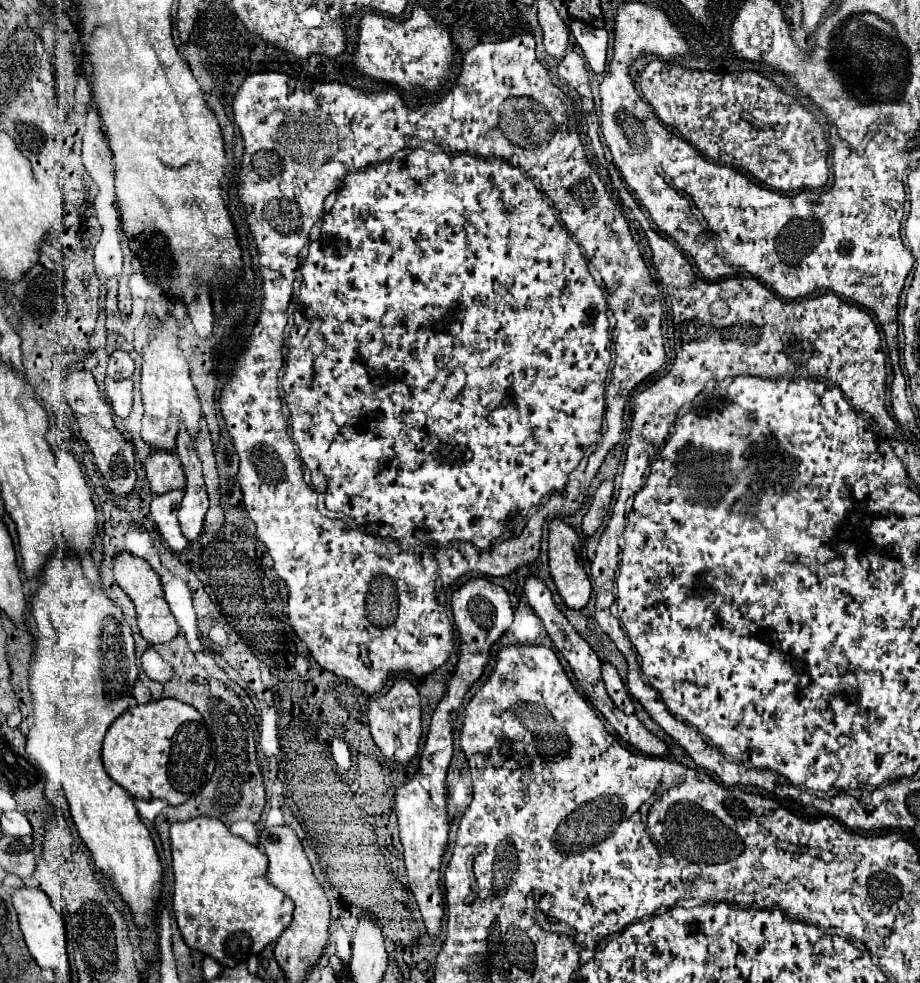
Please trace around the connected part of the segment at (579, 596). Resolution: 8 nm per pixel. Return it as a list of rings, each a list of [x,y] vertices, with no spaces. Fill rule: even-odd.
[[[553,518],[549,522],[549,570],[557,586],[557,592],[567,608],[583,608],[591,594],[591,584],[583,570],[583,560],[579,552],[581,552],[581,538],[575,532],[575,528],[565,524],[561,518]]]

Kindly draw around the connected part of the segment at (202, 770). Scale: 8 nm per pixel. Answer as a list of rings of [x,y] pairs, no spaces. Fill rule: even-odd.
[[[165,698],[159,702],[147,702],[137,704],[129,708],[129,712],[123,712],[107,730],[105,742],[103,742],[103,766],[105,772],[125,790],[135,792],[133,796],[137,800],[151,800],[161,798],[169,804],[177,806],[187,802],[193,794],[197,794],[211,778],[215,770],[215,758],[211,750],[211,738],[207,732],[207,726],[201,720],[201,714],[183,702],[177,702],[173,698]],[[175,784],[175,792],[169,792],[169,786]]]

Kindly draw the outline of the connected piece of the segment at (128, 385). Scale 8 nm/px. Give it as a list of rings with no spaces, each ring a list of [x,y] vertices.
[[[105,378],[105,400],[111,404],[117,418],[127,418],[133,406],[133,382]]]

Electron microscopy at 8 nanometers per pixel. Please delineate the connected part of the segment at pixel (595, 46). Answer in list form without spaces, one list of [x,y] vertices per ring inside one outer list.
[[[573,20],[571,22],[571,32],[581,46],[591,70],[595,74],[601,74],[605,70],[605,60],[607,60],[607,32],[603,28],[593,28],[583,20]]]

